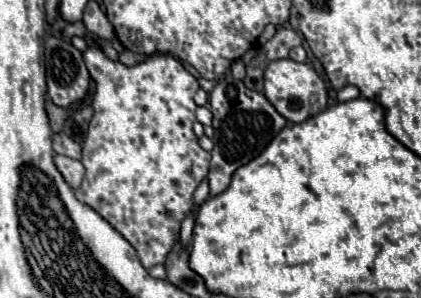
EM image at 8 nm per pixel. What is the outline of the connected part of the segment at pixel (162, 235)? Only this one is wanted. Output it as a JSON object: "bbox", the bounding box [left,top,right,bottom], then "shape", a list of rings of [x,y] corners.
{"bbox":[75,46,211,268],"shape":[[[89,46],[83,58],[97,88],[95,114],[81,156],[87,172],[75,196],[125,236],[145,268],[165,264],[183,218],[195,212],[193,192],[207,176],[211,160],[193,132],[197,110],[193,96],[199,82],[167,54],[153,54],[135,66],[123,66]]]}

